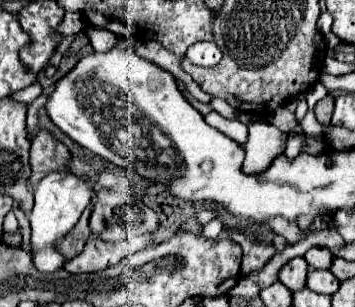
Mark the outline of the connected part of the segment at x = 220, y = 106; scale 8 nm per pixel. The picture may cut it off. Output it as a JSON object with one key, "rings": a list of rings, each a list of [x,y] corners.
{"rings":[[[214,98],[212,102],[210,102],[210,106],[212,106],[212,110],[216,110],[220,116],[224,116],[224,118],[230,118],[230,120],[238,120],[238,116],[240,116],[240,112],[236,110],[236,108],[232,108],[230,104],[226,104],[224,100],[220,100],[220,98]]]}

